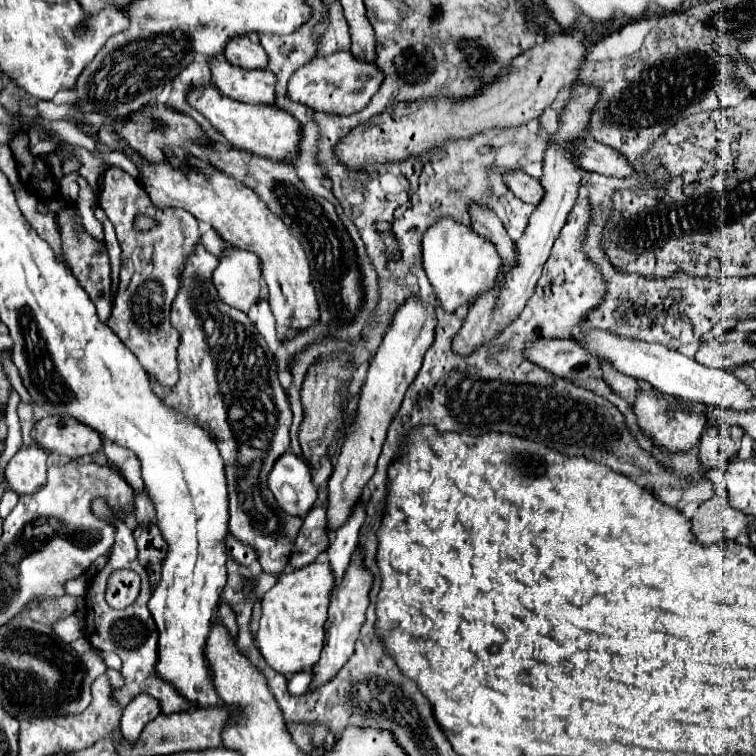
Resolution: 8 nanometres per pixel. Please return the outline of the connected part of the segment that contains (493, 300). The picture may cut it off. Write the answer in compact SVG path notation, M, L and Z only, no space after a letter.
M580 86L574 90L572 100L568 102L564 114L560 116L560 124L562 124L560 134L552 136L552 140L548 142L548 150L544 154L544 176L540 178L540 184L544 188L544 196L542 196L540 204L536 206L536 210L532 212L530 222L524 230L524 236L516 242L516 264L514 266L502 264L500 274L498 274L498 282L472 304L472 308L464 320L464 326L456 334L454 352L466 354L470 350L476 350L476 346L484 344L484 340L492 340L492 336L496 336L496 332L500 332L500 328L504 328L504 324L508 324L508 320L512 320L512 316L516 316L516 312L522 312L524 304L532 296L536 282L542 274L544 262L550 256L550 248L552 248L558 232L566 224L566 218L568 218L568 214L570 214L570 210L578 198L580 168L568 156L566 144L580 138L584 124L588 124L588 108L592 108L594 102L596 102L596 90L592 90L588 86Z

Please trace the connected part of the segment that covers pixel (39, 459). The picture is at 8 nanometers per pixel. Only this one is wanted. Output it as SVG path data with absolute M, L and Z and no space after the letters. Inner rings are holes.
M36 446L22 448L14 454L14 458L6 466L6 482L16 494L32 494L38 492L46 484L48 456L40 452Z

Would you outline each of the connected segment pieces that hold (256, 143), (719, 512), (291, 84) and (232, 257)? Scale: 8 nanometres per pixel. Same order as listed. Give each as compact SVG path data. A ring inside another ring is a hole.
M194 86L188 90L186 100L192 108L202 112L210 120L210 124L236 148L248 150L252 154L258 154L270 160L282 160L282 158L290 160L298 152L300 124L292 114L284 110L278 110L268 104L244 104L244 102L226 98L214 86Z
M715 495L705 501L691 518L696 540L702 545L723 545L727 540L748 536L748 516L740 516L734 508L728 508L726 500ZM699 515L701 518L699 519Z
M336 52L324 58L312 58L288 80L288 96L294 102L308 106L314 112L350 116L368 106L370 98L378 92L384 74L378 66L360 64L352 52Z
M228 246L220 256L220 264L214 270L212 280L220 300L248 312L248 308L260 298L260 276L262 272L258 256Z

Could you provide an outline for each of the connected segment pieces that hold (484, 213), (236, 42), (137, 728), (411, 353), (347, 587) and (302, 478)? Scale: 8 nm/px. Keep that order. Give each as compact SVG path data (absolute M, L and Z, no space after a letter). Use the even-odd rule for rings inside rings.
M470 204L468 208L470 212L470 226L476 234L484 236L486 240L490 240L496 250L500 252L500 258L502 260L512 260L512 240L510 236L506 234L506 228L504 224L500 222L500 218L486 206L482 204Z
M234 36L228 40L224 54L230 64L236 64L240 68L262 68L268 64L268 54L260 42L252 40L250 36Z
M138 694L134 696L122 712L120 718L120 730L128 742L136 742L142 728L154 720L160 714L160 704L150 694Z
M410 296L394 314L394 320L378 348L378 352L374 354L372 362L370 362L370 368L368 368L368 378L362 386L362 392L360 392L360 400L358 400L358 412L360 416L356 416L356 428L352 428L352 436L348 436L348 440L344 440L342 444L342 452L338 456L338 462L334 466L334 472L332 472L332 478L328 482L328 532L336 532L340 526L344 526L344 522L350 518L354 506L360 502L362 494L364 494L364 488L366 488L366 482L372 478L374 470L376 470L376 460L380 456L380 450L382 450L382 444L386 440L386 430L388 430L388 424L390 424L390 418L392 414L396 414L396 410L400 408L402 404L402 398L408 390L408 386L414 382L420 366L422 366L422 358L426 354L426 350L432 346L434 342L434 328L436 328L436 296L430 296L428 300L424 300L422 296Z
M354 552L352 564L350 564L348 572L344 574L344 582L336 584L336 588L332 590L332 596L330 596L328 620L326 620L326 644L324 644L320 660L312 668L312 684L310 684L308 692L314 692L316 688L320 688L328 680L332 680L338 674L338 670L354 654L354 644L360 636L360 626L364 624L364 612L368 608L370 586L372 586L372 574L364 572L364 568L360 568L360 552Z
M284 452L276 460L268 474L268 488L272 490L278 506L294 516L310 512L316 500L316 486L312 484L310 468L292 452Z

